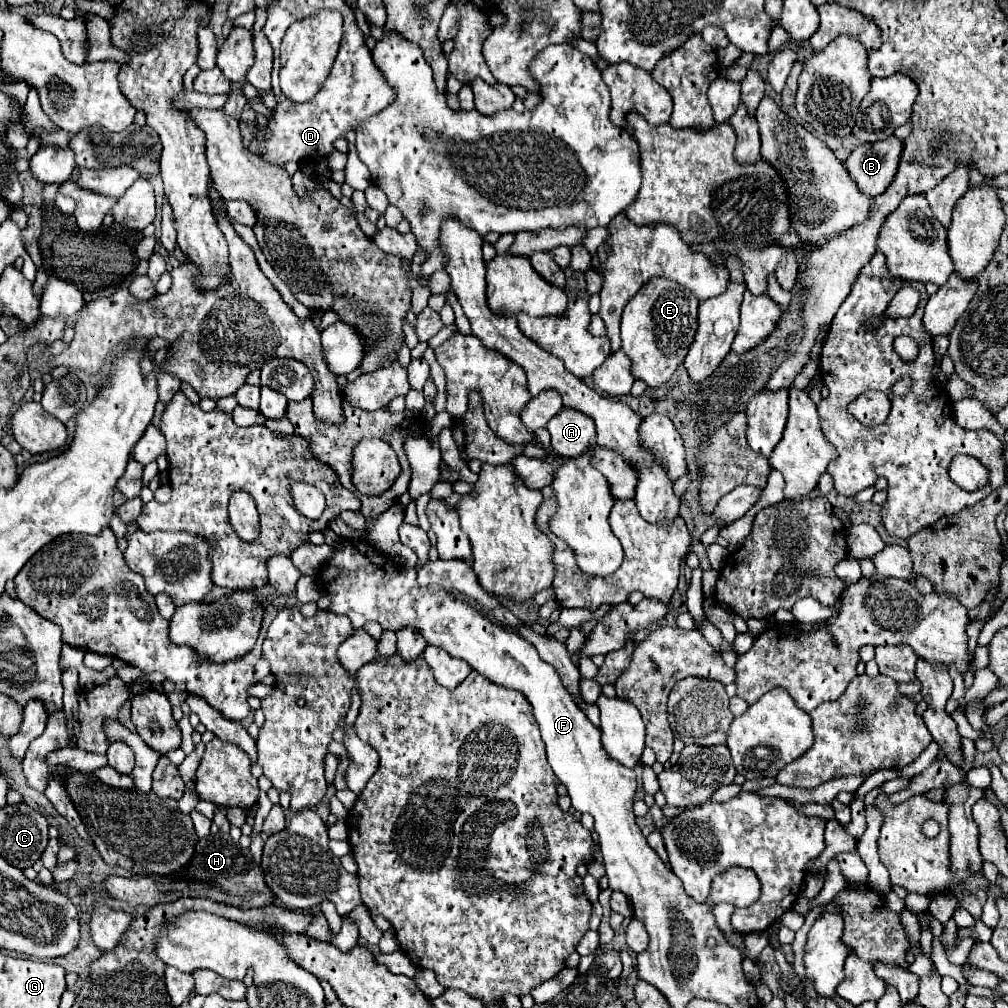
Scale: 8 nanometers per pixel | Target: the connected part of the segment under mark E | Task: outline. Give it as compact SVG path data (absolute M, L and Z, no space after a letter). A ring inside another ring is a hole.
M651 278L625 306L621 318L623 350L631 360L631 374L643 380L649 388L665 384L687 356L695 336L697 304L693 292L683 284L665 278Z

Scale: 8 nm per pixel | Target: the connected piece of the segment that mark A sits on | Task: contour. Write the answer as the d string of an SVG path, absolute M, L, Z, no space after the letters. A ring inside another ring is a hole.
M561 408L555 414L547 430L551 434L551 448L563 458L581 456L591 444L595 444L595 424L587 414L571 408Z

